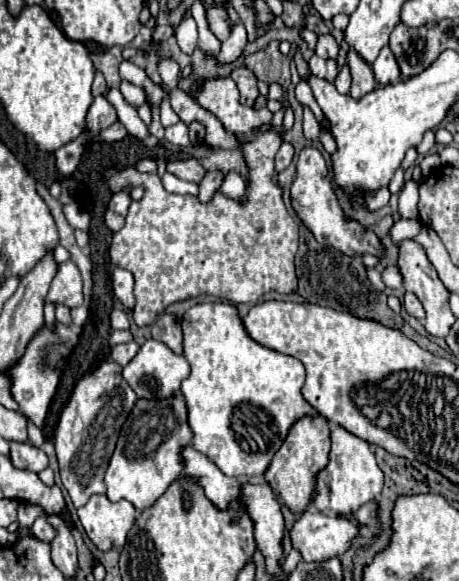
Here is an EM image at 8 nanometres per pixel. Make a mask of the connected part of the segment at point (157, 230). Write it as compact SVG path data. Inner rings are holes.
M213 79L207 81L205 87L197 95L197 103L211 111L227 131L235 133L241 143L241 153L249 169L247 183L247 203L239 203L235 199L225 197L223 193L215 193L209 203L201 203L195 195L173 195L167 193L157 175L139 173L133 167L123 171L107 171L107 181L111 191L121 191L125 185L145 187L145 195L139 201L131 201L123 229L113 233L113 241L109 247L109 259L117 267L125 267L133 273L135 279L135 299L137 307L133 309L133 319L139 327L151 325L157 315L161 315L169 305L195 299L203 295L215 295L227 303L255 303L263 295L277 291L281 295L291 295L297 291L297 275L293 267L293 259L299 245L297 223L293 225L291 215L283 203L283 189L275 181L275 165L273 157L281 145L281 137L273 131L261 131L265 123L271 121L273 113L267 107L251 109L239 103L239 91L233 79Z

